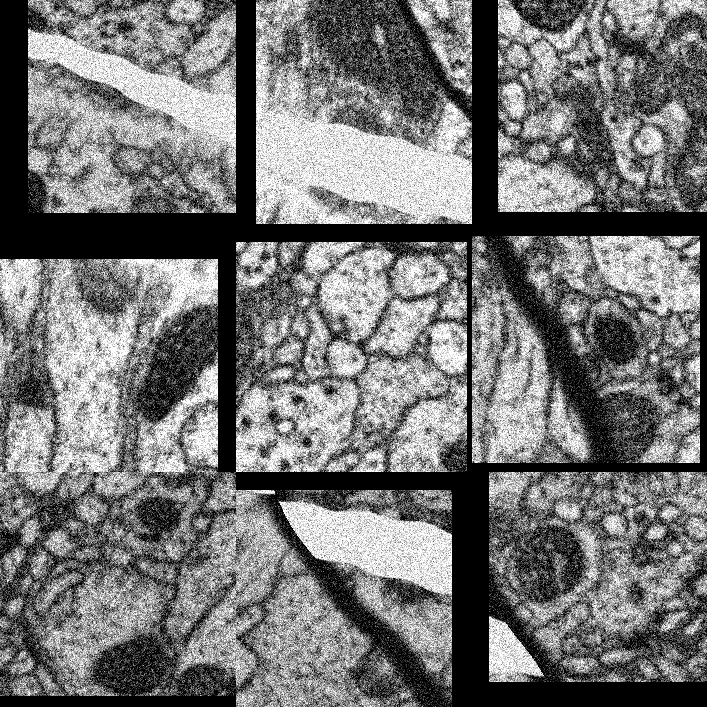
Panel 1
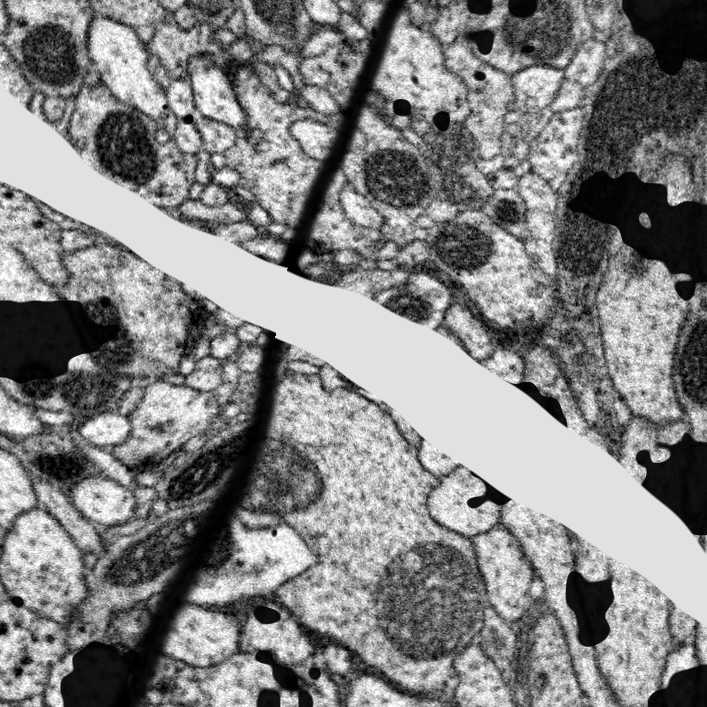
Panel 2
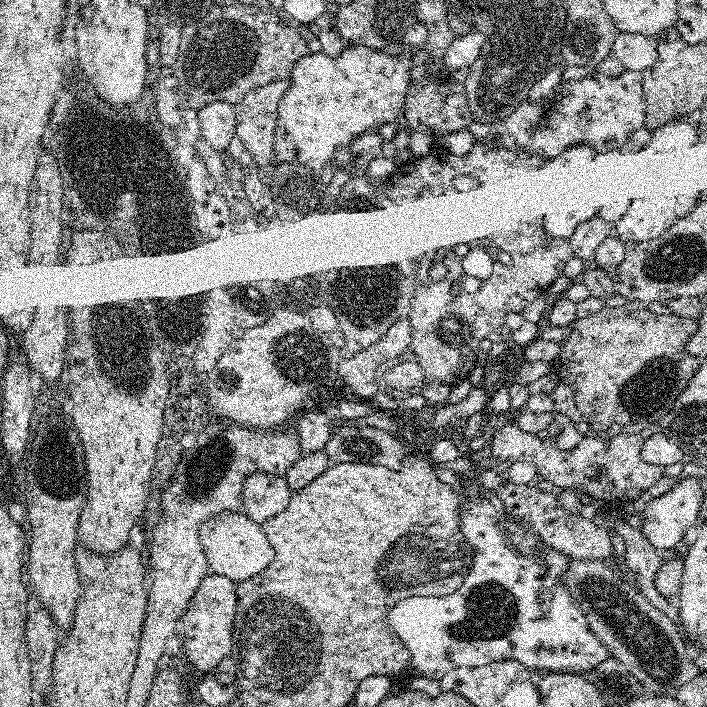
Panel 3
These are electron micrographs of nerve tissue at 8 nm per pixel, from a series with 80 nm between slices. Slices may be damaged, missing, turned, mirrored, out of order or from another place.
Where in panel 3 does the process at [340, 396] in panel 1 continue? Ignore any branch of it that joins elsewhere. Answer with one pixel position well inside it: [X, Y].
[606, 112]

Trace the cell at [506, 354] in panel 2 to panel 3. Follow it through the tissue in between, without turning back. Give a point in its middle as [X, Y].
[264, 494]

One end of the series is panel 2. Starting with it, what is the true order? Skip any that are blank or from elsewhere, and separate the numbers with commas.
2, 3, 1

